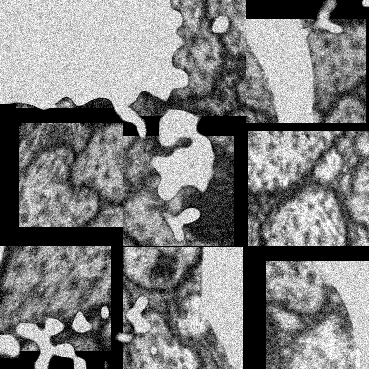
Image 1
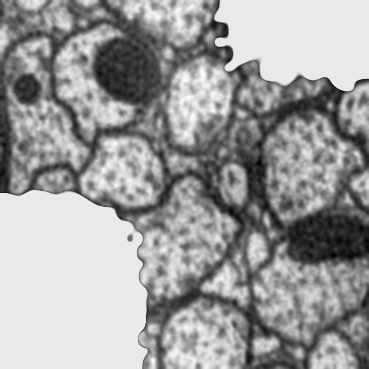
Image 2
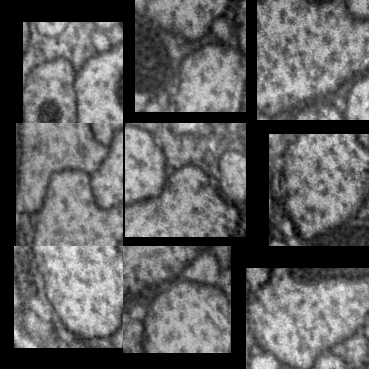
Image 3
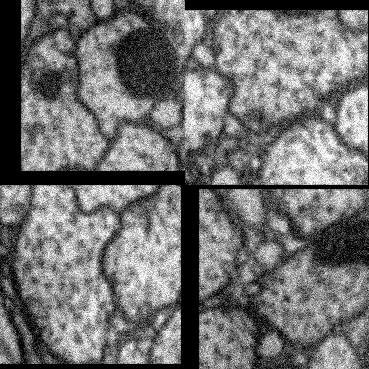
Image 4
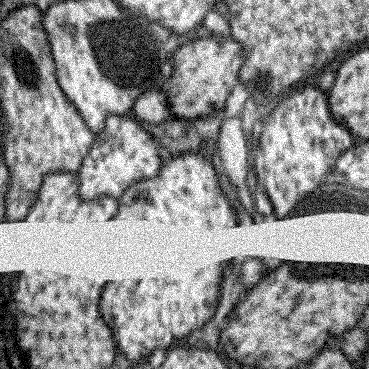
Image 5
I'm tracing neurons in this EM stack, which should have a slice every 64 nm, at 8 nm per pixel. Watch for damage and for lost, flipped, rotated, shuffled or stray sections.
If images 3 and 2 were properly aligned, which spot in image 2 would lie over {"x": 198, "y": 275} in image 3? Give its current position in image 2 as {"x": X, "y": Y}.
{"x": 213, "y": 292}

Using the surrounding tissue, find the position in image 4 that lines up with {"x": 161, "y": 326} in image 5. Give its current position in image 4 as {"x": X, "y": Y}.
{"x": 165, "y": 284}

